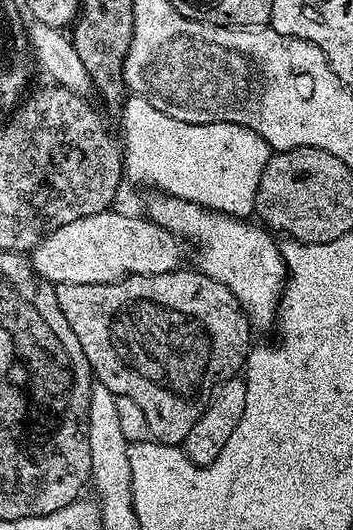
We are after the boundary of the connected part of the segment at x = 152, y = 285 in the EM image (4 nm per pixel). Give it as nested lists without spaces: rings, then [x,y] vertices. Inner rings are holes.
[[[182,267],[175,273],[164,273],[154,277],[124,277],[122,281],[99,283],[98,285],[95,283],[63,283],[56,286],[59,307],[63,311],[67,323],[71,323],[71,331],[75,331],[75,335],[79,339],[79,343],[83,347],[83,355],[87,355],[87,363],[93,368],[96,384],[107,387],[118,398],[132,399],[143,411],[143,415],[147,415],[150,438],[165,445],[180,446],[185,442],[187,435],[191,435],[191,427],[195,427],[195,423],[199,423],[199,419],[205,414],[209,402],[212,401],[213,394],[217,392],[219,386],[242,372],[251,348],[251,340],[249,341],[251,326],[245,306],[241,305],[239,299],[235,299],[233,292],[223,283],[211,279],[206,273],[200,271],[188,273],[187,269]],[[209,357],[211,357],[211,369],[207,367]],[[205,367],[207,367],[207,377],[201,377]]]

